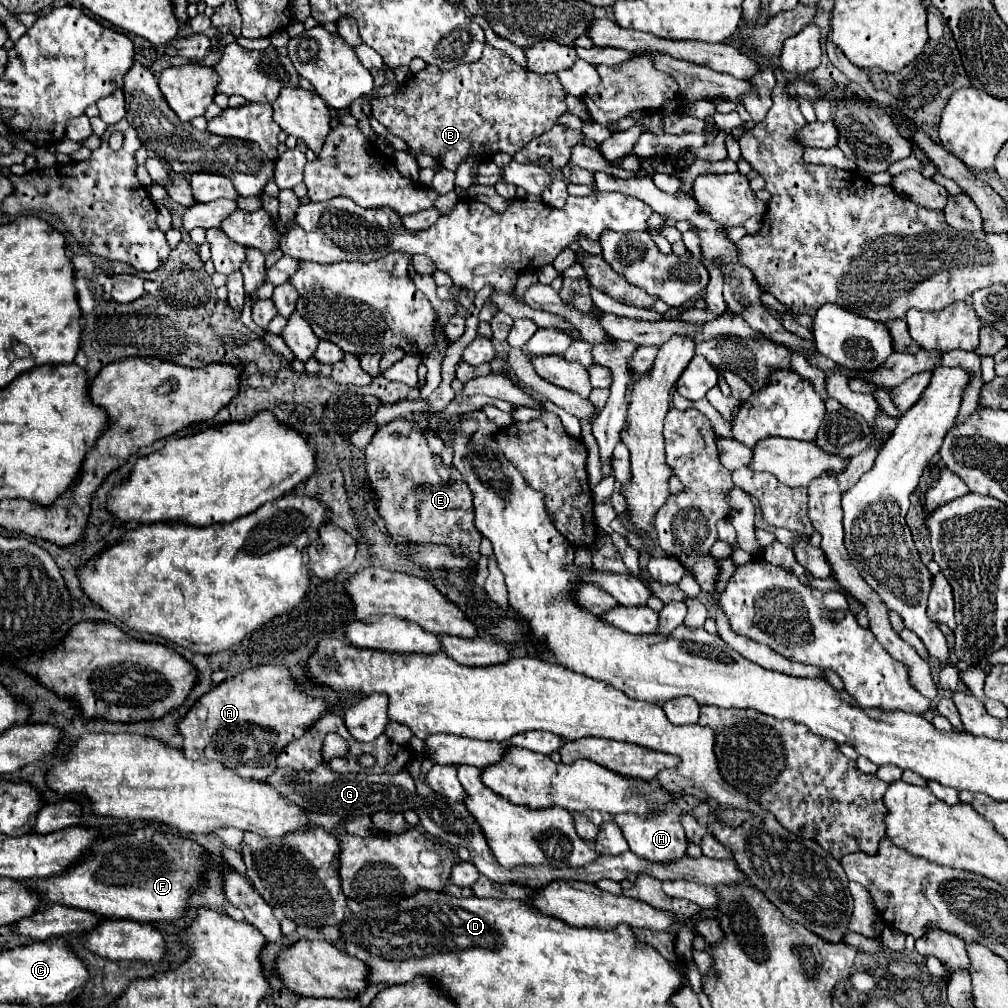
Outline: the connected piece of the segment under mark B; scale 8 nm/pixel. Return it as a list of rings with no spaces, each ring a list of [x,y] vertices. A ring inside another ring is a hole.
[[[486,46],[482,60],[474,64],[460,64],[444,72],[428,66],[426,70],[408,78],[408,88],[402,88],[402,92],[396,96],[374,100],[370,106],[374,118],[386,126],[390,134],[402,138],[414,154],[428,154],[436,158],[446,170],[456,170],[458,164],[472,152],[482,152],[482,156],[490,156],[494,152],[514,154],[532,138],[548,132],[556,124],[556,118],[568,110],[564,90],[556,74],[534,74],[524,70],[502,50],[492,46]]]

